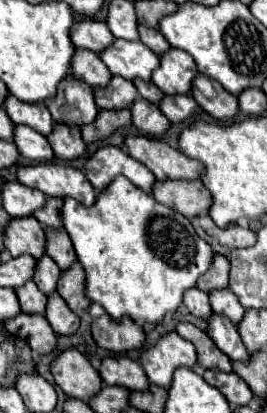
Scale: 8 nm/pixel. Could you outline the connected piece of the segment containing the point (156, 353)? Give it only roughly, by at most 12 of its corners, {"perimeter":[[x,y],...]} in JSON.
{"perimeter":[[175,331],[143,349],[151,383],[169,387],[177,367],[195,367],[195,347]]}

